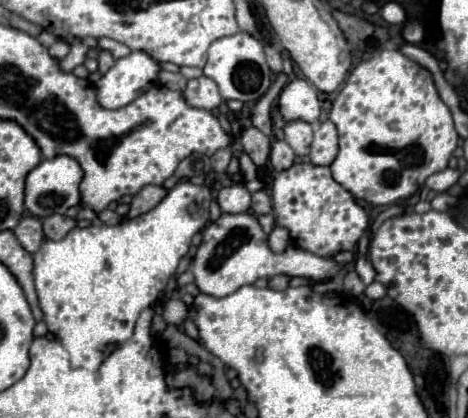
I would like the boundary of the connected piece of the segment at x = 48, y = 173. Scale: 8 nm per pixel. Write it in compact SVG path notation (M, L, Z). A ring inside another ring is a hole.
M56 156L50 160L42 160L26 178L26 210L36 218L48 218L52 214L66 214L68 208L80 204L80 178L82 178L80 164L70 156Z

